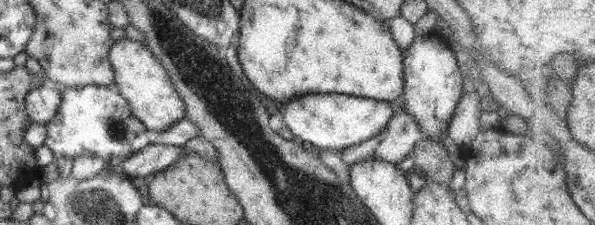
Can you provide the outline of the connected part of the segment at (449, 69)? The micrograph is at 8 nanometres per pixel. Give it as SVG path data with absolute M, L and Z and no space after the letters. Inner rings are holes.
M429 32L414 37L413 42L402 52L402 64L404 81L400 100L405 105L405 113L415 119L423 139L439 141L439 135L448 129L455 105L463 93L462 73L457 67L453 51L441 37Z

